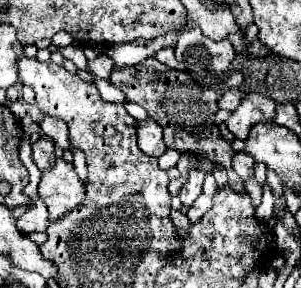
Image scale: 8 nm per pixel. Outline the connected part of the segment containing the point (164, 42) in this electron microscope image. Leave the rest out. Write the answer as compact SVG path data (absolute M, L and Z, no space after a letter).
M173 32L173 34L165 34L165 38L157 38L153 42L127 42L121 46L105 46L103 52L113 58L115 68L133 66L133 64L139 64L141 60L153 56L161 48L175 46L177 36L179 36L179 32Z

